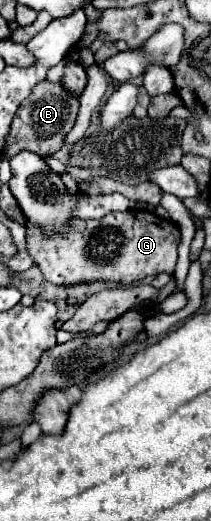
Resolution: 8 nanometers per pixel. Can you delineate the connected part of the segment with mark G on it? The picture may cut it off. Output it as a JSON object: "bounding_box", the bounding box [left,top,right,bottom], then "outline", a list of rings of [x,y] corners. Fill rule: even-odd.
{"bounding_box":[27,210,181,286],"outline":[[[125,210],[125,212],[111,212],[99,220],[73,220],[65,234],[55,238],[43,238],[35,226],[27,224],[27,250],[31,258],[41,268],[45,280],[51,284],[73,286],[81,282],[119,282],[119,284],[133,284],[143,280],[145,276],[155,276],[159,272],[173,274],[177,264],[177,248],[181,242],[181,232],[169,220],[159,220],[147,210]]]}

